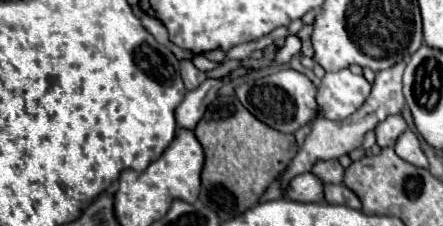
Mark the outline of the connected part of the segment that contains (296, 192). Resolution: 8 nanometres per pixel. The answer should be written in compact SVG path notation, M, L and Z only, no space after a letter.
M312 172L300 174L290 182L290 186L284 192L284 198L290 198L296 202L322 202L324 200L324 182Z

